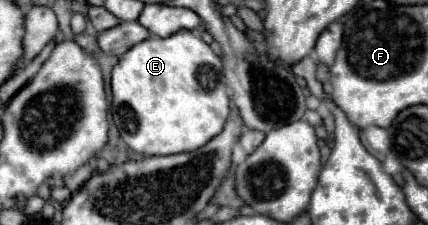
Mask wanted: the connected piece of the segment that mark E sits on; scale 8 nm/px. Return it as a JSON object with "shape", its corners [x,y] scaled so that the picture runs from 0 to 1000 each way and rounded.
{"shape":[[[416,138],[388,173],[350,164],[294,227],[262,307],[262,520],[294,644],[327,689],[458,671],[523,573],[533,502],[537,440],[528,422],[523,280],[491,200],[444,138]]]}

